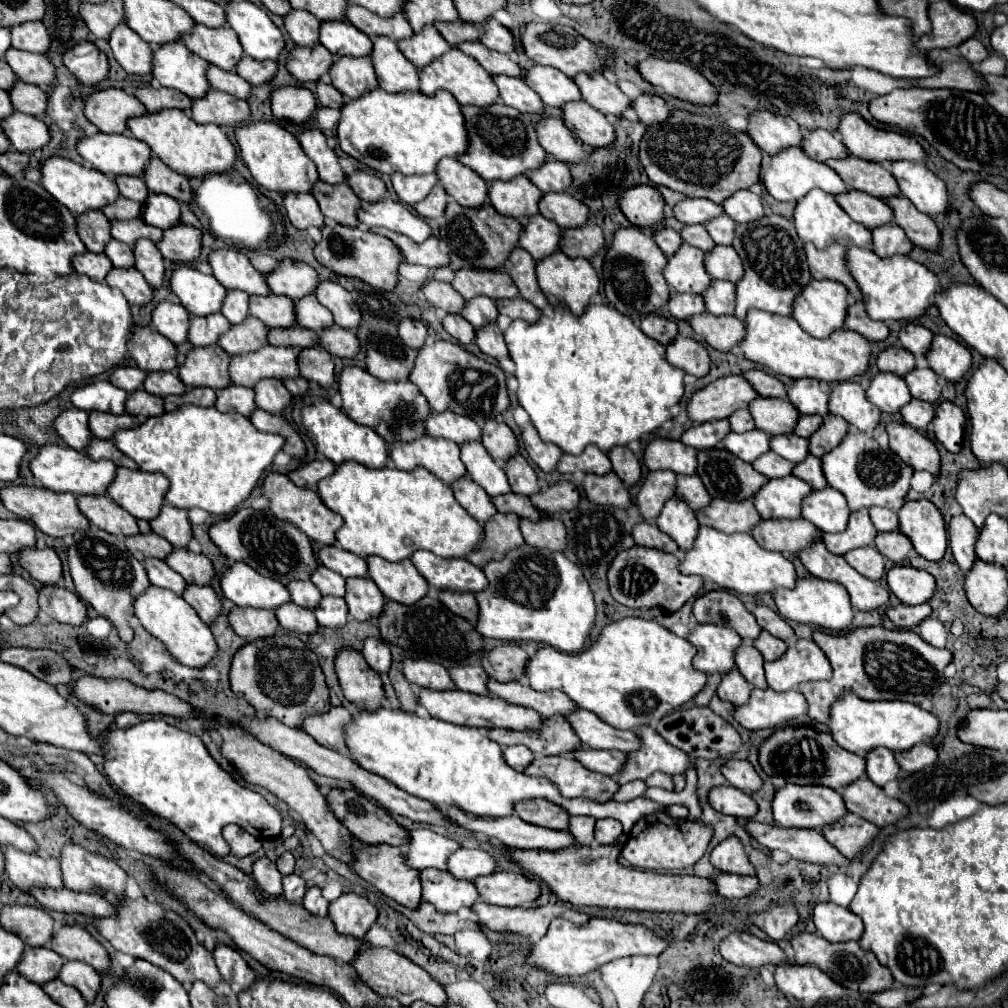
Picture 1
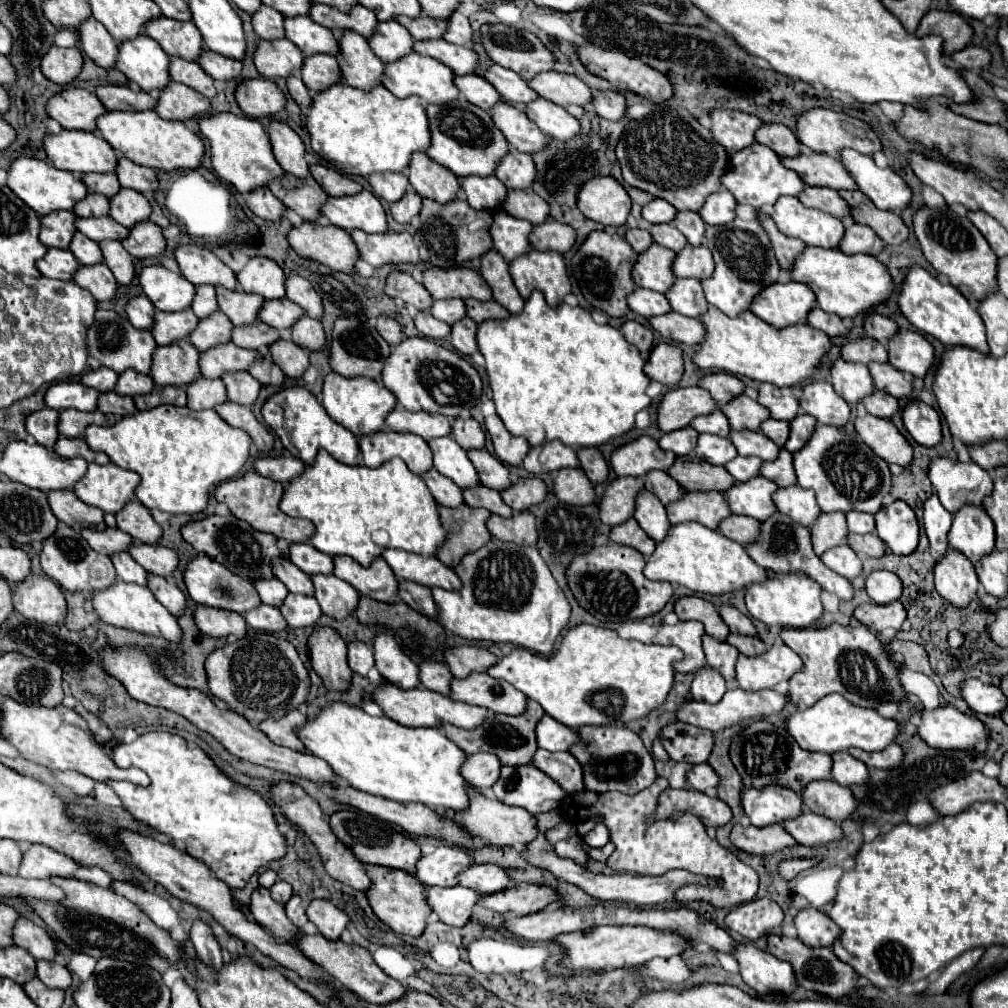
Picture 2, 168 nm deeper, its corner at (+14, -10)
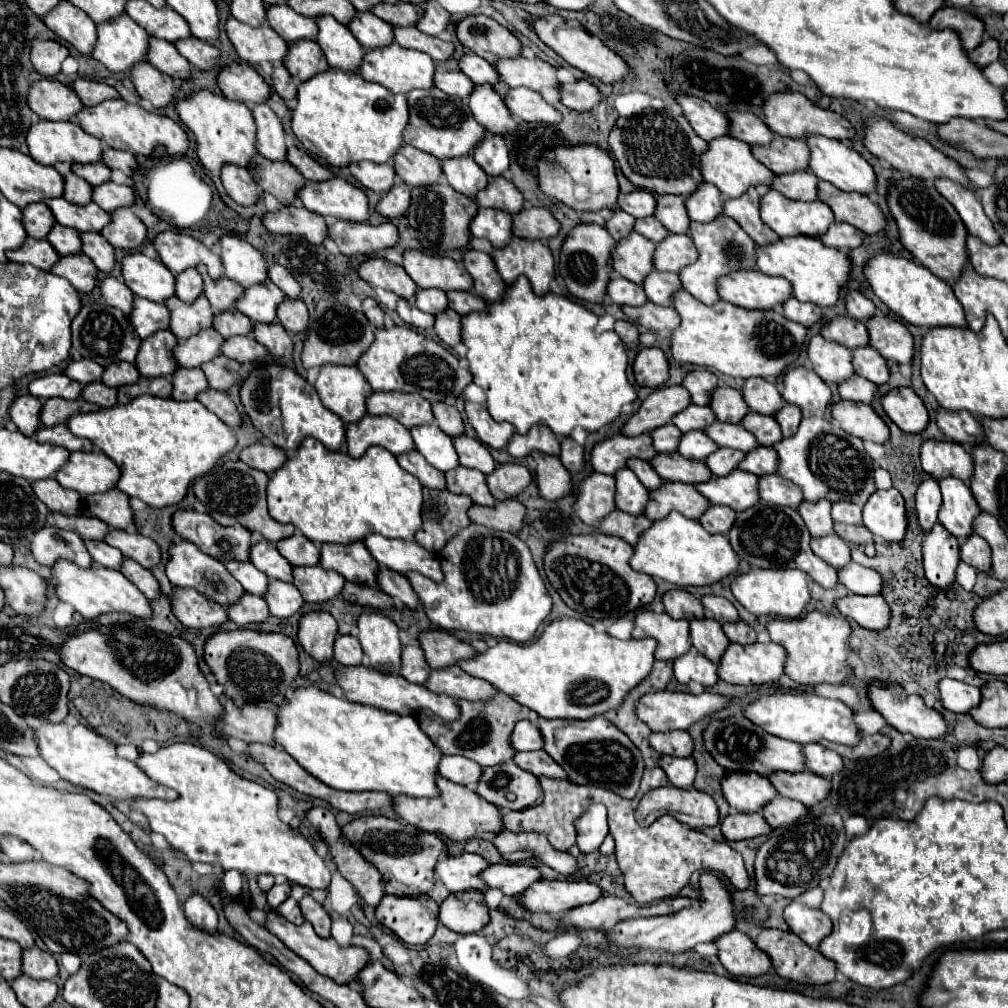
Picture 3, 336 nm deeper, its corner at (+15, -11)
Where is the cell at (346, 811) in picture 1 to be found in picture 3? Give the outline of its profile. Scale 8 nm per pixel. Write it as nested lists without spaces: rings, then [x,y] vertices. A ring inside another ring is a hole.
[[[365,815],[351,821],[343,827],[343,835],[349,837],[353,847],[357,847],[359,853],[379,869],[387,883],[385,891],[397,897],[417,897],[429,893],[435,883],[435,865],[441,855],[447,855],[447,845],[435,833],[419,831],[413,825],[379,815]]]

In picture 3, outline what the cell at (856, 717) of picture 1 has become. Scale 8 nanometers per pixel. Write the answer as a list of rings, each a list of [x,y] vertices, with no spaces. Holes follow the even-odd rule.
[[[771,693],[761,695],[755,701],[749,701],[743,709],[745,719],[749,717],[753,725],[763,731],[777,735],[795,743],[819,743],[821,739],[841,743],[841,745],[857,745],[859,729],[853,721],[853,711],[839,699],[827,699],[819,695],[803,695],[803,693]]]

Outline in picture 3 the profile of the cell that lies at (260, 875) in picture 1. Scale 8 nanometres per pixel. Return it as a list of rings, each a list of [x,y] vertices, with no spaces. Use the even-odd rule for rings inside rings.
[[[269,913],[267,921],[265,921],[265,929],[269,929],[275,937],[279,937],[291,951],[295,951],[299,957],[303,957],[311,967],[315,967],[321,975],[331,977],[335,983],[341,985],[357,985],[359,983],[359,971],[371,961],[369,951],[363,947],[341,947],[333,937],[319,937],[313,929],[311,923],[303,923],[303,925],[293,925],[289,921],[285,921],[279,913]]]

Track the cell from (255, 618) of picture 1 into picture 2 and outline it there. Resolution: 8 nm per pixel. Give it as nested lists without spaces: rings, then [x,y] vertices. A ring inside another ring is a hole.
[[[198,606],[194,614],[196,626],[214,638],[228,638],[228,640],[240,640],[246,636],[248,626],[242,616],[236,612],[210,608],[210,606]]]

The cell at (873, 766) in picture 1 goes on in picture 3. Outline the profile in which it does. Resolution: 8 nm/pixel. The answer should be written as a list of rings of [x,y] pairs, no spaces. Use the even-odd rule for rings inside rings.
[[[805,743],[803,755],[805,755],[805,767],[817,775],[825,777],[843,769],[843,759],[835,751],[819,743]]]

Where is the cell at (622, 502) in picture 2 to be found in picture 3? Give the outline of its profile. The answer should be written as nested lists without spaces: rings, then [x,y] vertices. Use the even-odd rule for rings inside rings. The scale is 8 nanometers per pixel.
[[[591,473],[579,483],[575,493],[573,513],[589,525],[599,523],[615,509],[615,479],[613,475]]]

